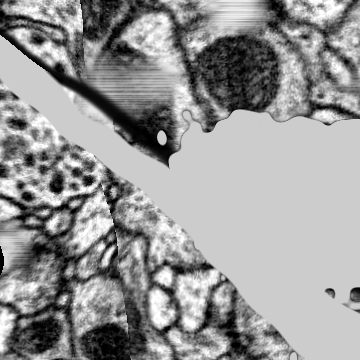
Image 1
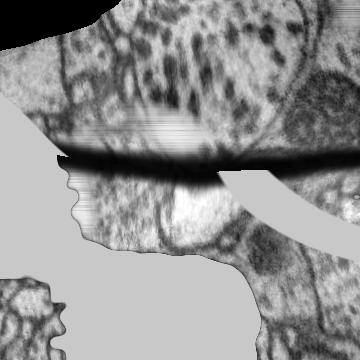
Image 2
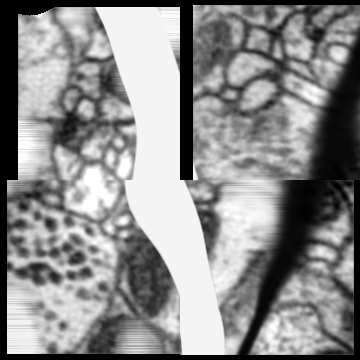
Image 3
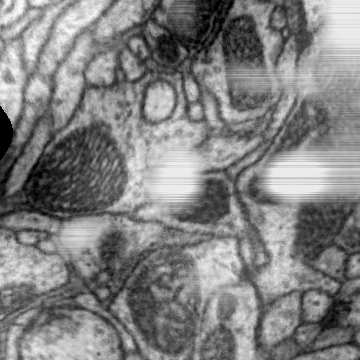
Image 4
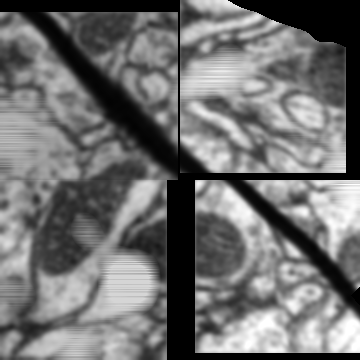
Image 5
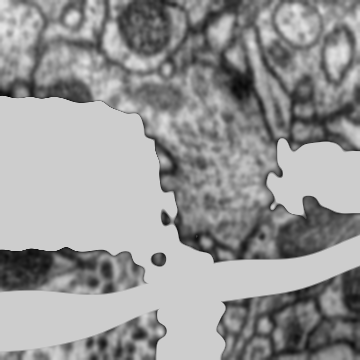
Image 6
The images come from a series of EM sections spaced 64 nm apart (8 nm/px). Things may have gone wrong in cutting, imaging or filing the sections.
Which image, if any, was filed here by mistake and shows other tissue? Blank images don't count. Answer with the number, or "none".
4

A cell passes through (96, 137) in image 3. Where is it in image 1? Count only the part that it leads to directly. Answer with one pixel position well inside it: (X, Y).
(88, 265)

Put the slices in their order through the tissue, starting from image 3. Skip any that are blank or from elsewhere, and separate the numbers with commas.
3, 2, 6, 1, 5

